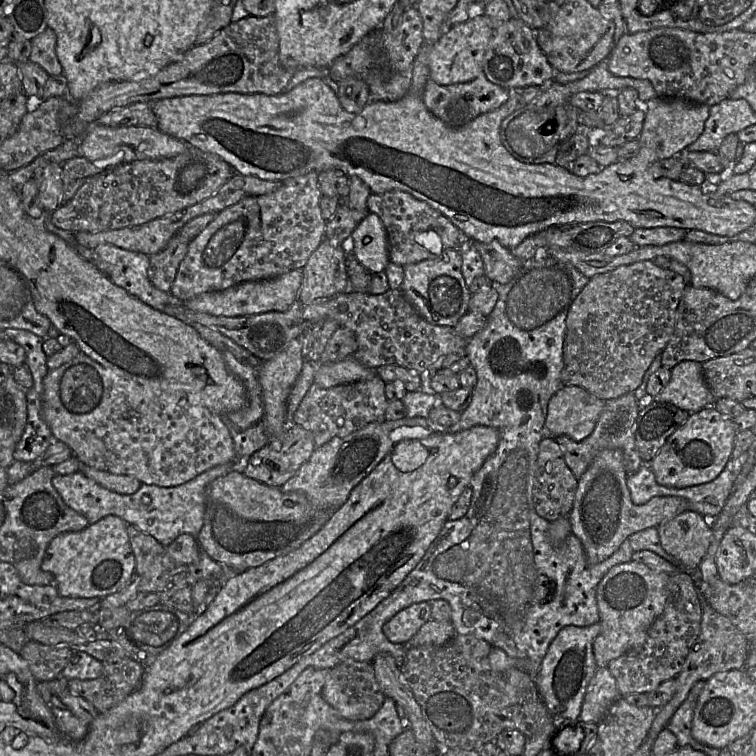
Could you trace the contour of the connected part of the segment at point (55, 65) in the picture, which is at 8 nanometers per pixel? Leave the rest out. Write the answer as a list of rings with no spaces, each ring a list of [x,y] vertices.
[[[47,27],[31,41],[30,61],[41,66],[49,76],[63,74],[62,65],[56,54],[57,36],[55,31]]]

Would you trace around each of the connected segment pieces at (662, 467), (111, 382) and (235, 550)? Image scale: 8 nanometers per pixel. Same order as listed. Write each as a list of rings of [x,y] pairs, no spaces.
[[[708,407],[697,413],[690,414],[686,423],[668,438],[665,445],[649,464],[657,483],[672,488],[686,488],[713,481],[732,458],[737,432],[733,420],[722,416],[714,407]]]
[[[82,352],[60,367],[48,370],[42,384],[41,417],[49,426],[55,439],[68,445],[73,451],[74,456],[80,461],[81,465],[85,464],[95,469],[113,474],[131,475],[136,477],[141,483],[158,485],[160,487],[172,487],[183,484],[214,466],[238,460],[233,437],[228,427],[221,420],[221,416],[211,413],[204,406],[199,406],[196,403],[187,401],[182,396],[152,390],[132,379],[120,376],[112,369],[102,366]]]
[[[238,467],[237,470],[231,471],[224,476],[220,476],[210,483],[207,489],[204,524],[196,539],[200,546],[200,549],[205,552],[210,558],[224,566],[228,570],[229,576],[231,572],[241,572],[249,568],[260,566],[267,561],[283,556],[298,548],[301,544],[312,537],[329,520],[335,510],[336,509],[318,509],[311,503],[310,499],[305,493],[300,491],[284,492],[281,490],[280,487],[269,486],[258,480],[245,476],[241,467]]]

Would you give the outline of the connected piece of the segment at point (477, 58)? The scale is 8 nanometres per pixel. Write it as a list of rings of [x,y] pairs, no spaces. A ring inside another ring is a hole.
[[[484,13],[450,27],[429,53],[429,78],[439,85],[464,83],[475,79],[483,71],[484,56],[494,31],[491,20]]]

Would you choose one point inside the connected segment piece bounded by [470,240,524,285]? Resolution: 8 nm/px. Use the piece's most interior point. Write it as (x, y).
(501, 266)

